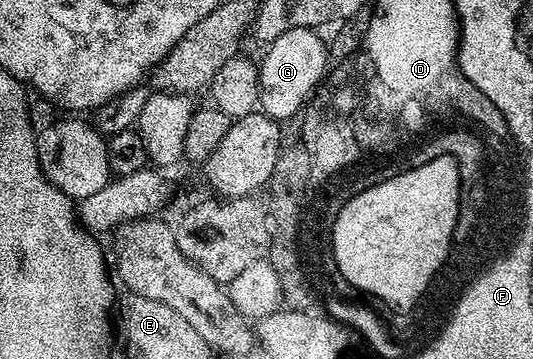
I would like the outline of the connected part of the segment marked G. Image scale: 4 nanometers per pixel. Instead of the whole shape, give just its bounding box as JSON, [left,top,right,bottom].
[258,26,328,120]

